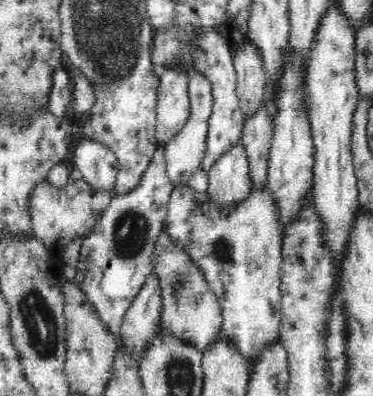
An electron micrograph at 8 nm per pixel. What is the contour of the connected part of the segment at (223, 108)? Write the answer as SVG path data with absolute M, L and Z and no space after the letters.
M216 28L204 30L201 34L198 34L194 50L196 50L192 55L194 69L212 83L213 113L208 123L207 149L201 161L201 167L209 173L208 170L213 166L213 163L218 161L228 148L241 141L245 118L237 96L237 76L234 59L224 31L216 30Z

